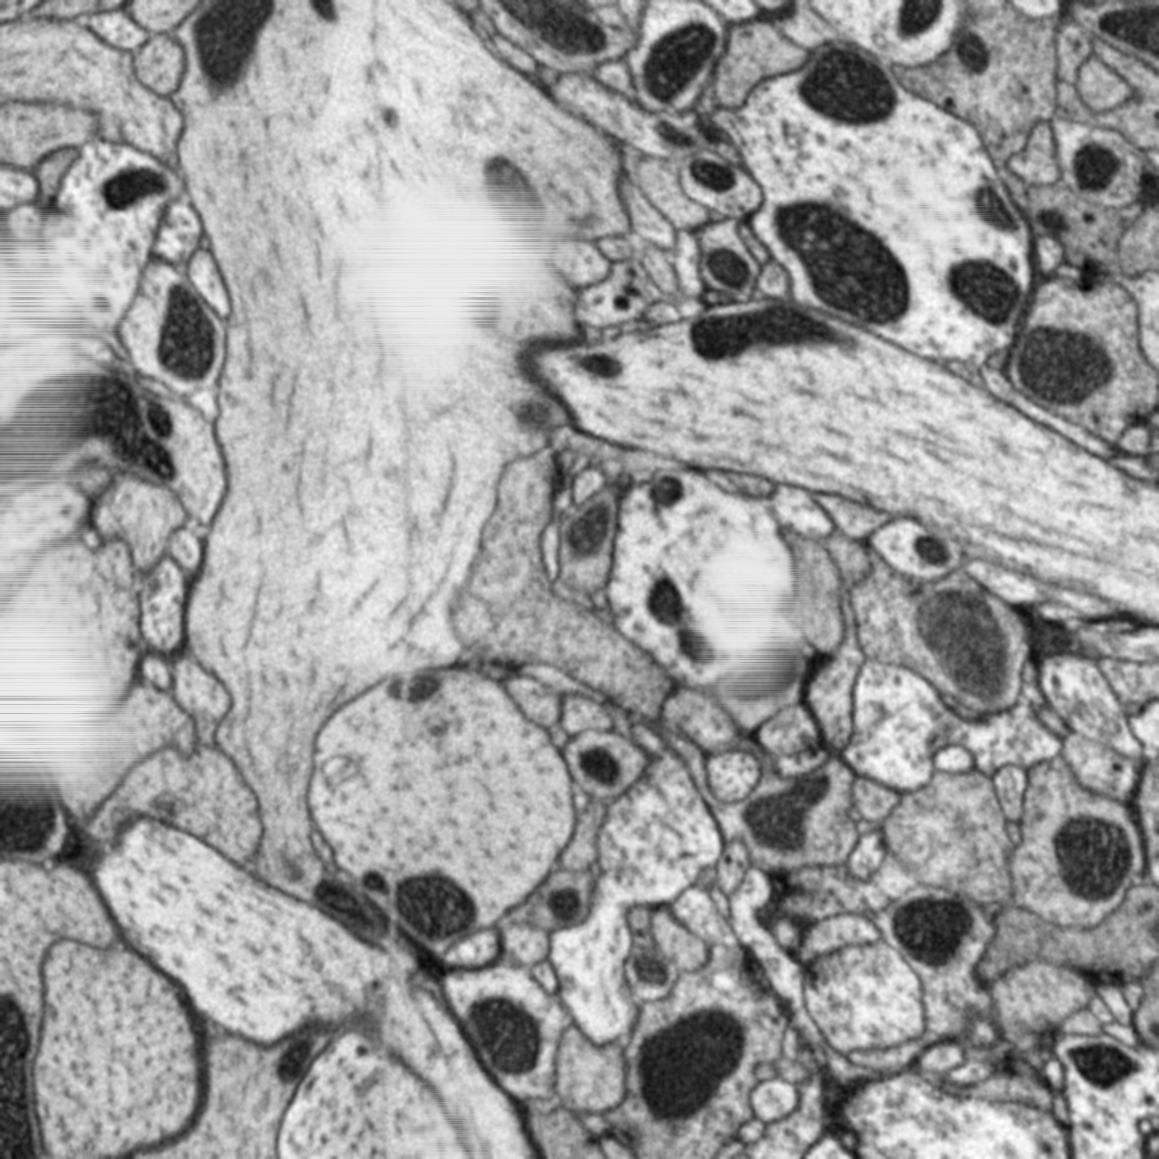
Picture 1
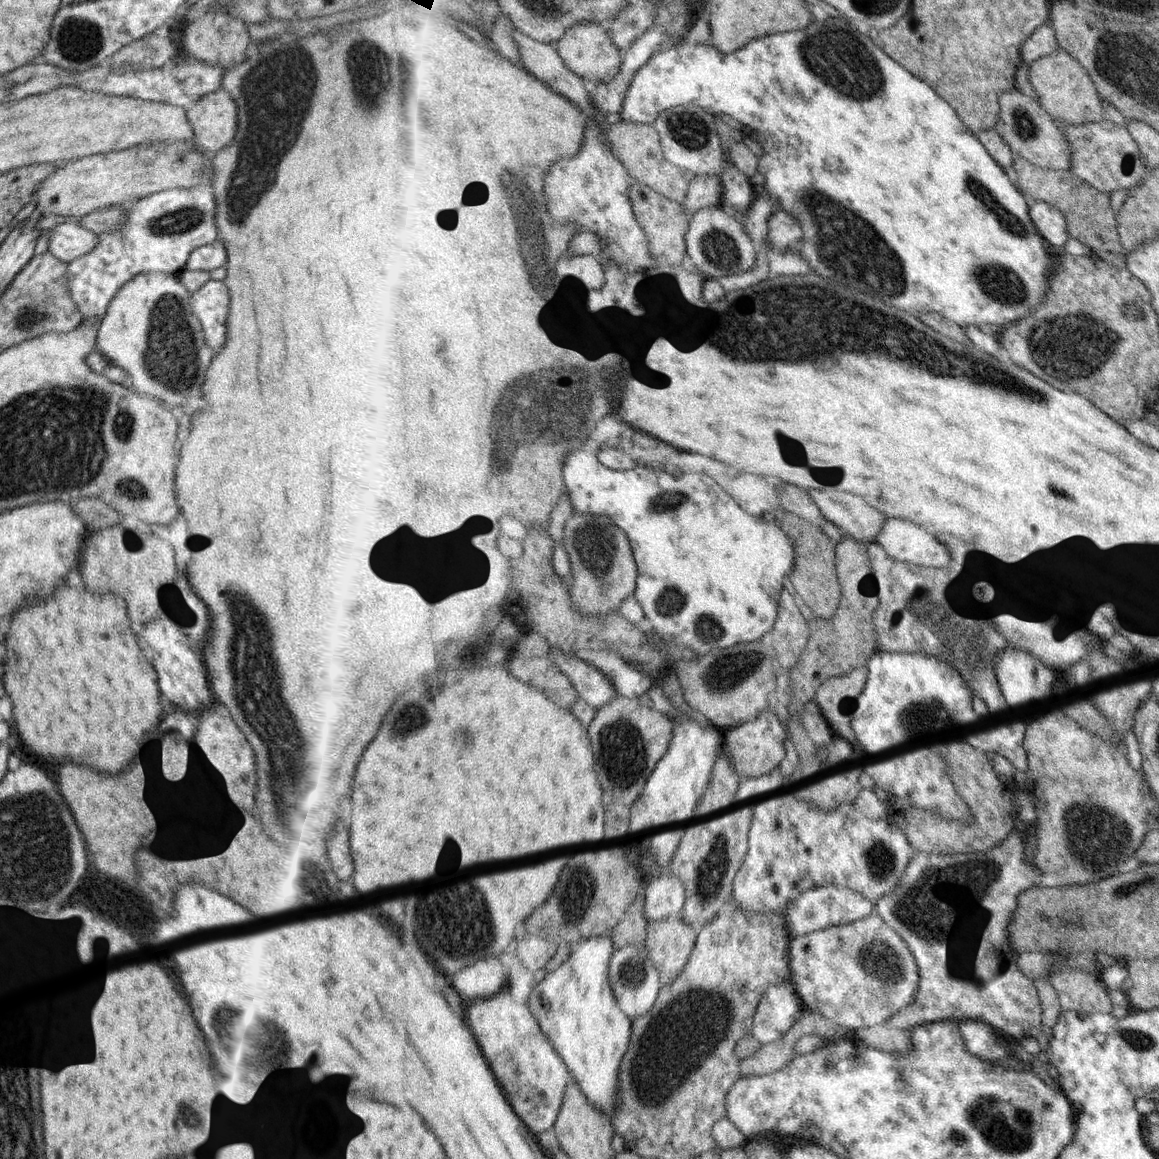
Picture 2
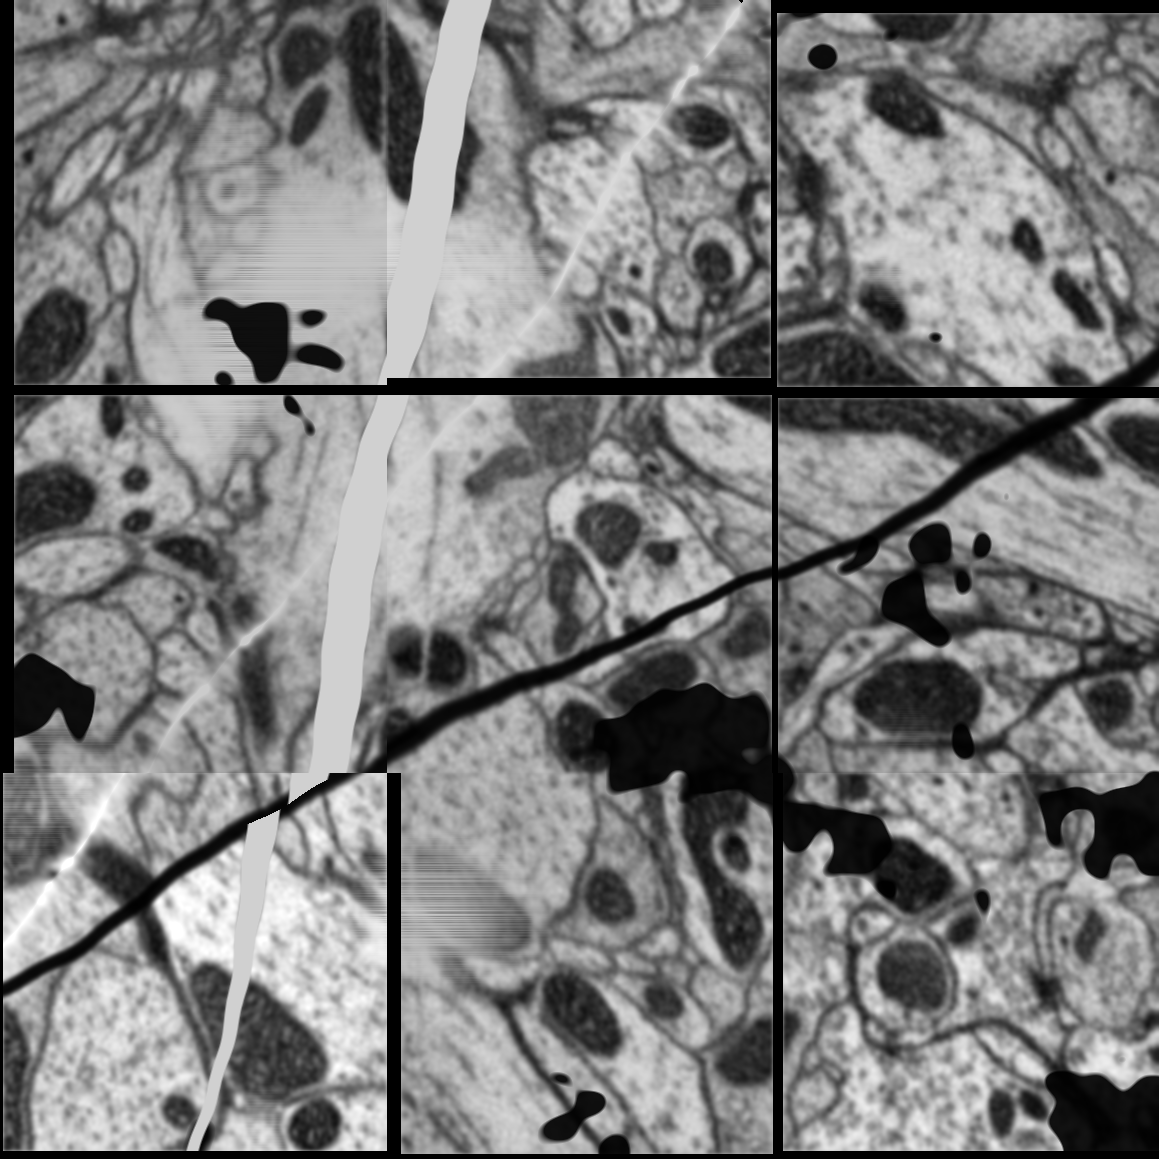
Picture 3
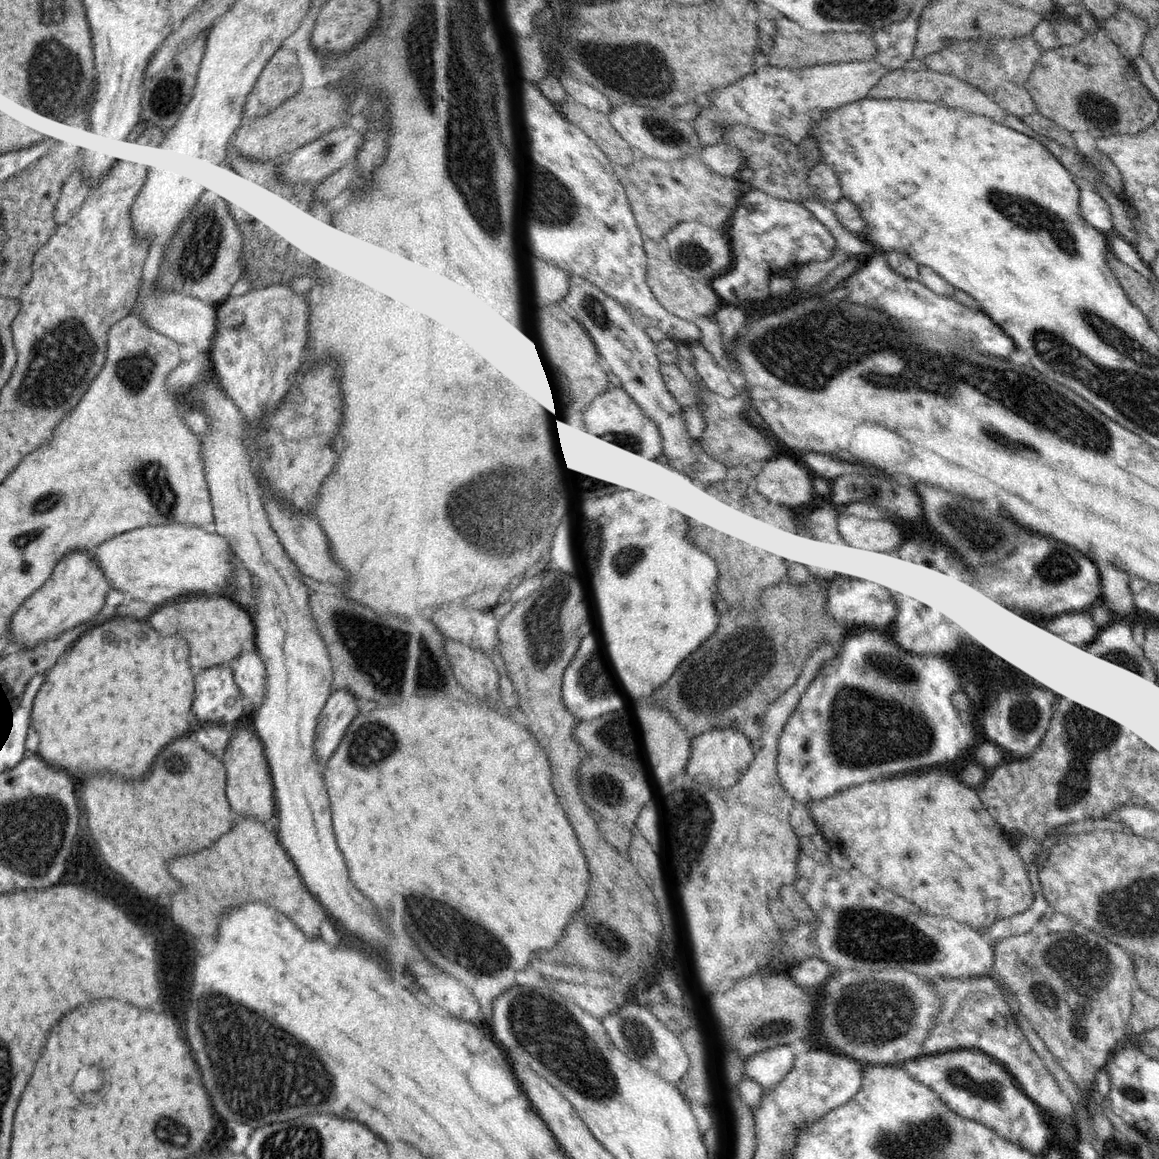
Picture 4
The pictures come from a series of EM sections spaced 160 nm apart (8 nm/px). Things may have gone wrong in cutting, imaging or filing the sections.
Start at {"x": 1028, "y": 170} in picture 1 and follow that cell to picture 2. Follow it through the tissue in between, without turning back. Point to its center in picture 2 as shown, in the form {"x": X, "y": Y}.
{"x": 1029, "y": 132}

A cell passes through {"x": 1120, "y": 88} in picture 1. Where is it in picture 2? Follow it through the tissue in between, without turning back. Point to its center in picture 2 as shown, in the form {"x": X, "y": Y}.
{"x": 1057, "y": 71}

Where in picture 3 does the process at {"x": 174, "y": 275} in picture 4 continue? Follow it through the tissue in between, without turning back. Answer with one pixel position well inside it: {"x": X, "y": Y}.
{"x": 206, "y": 236}

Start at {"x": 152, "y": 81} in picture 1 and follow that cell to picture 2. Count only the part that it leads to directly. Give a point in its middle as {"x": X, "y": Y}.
{"x": 212, "y": 121}

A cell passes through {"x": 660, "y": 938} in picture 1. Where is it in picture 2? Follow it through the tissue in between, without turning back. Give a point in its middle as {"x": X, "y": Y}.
{"x": 672, "y": 946}

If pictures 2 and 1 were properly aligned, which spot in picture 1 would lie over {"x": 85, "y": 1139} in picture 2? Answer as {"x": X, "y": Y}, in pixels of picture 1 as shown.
{"x": 82, "y": 1140}

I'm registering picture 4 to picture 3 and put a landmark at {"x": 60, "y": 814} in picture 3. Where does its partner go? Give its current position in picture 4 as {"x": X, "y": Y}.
{"x": 88, "y": 832}

